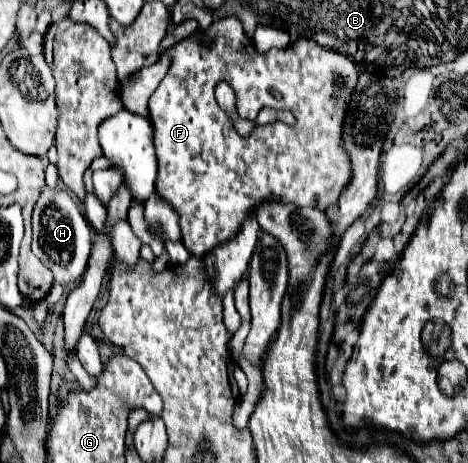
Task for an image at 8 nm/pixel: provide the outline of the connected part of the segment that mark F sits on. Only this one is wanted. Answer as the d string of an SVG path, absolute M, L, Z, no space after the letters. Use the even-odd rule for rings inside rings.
M225 17L225 19L219 19L215 21L207 31L203 31L203 37L199 35L193 35L193 37L187 37L185 41L179 41L177 45L173 45L171 49L167 49L167 55L171 57L171 67L165 75L165 79L161 81L161 85L155 89L155 93L151 95L149 99L149 119L151 119L151 125L153 125L153 141L155 141L155 153L157 153L157 161L159 161L159 175L157 175L157 185L155 185L155 191L161 199L165 199L169 205L173 205L173 209L179 213L179 227L181 227L181 243L187 247L187 251L195 257L205 257L207 253L211 253L217 245L233 239L245 219L249 215L253 215L257 211L259 205L263 205L267 199L275 199L275 201L283 201L283 203L293 203L297 207L315 207L319 211L325 211L329 205L335 205L341 191L349 185L351 181L351 161L349 161L349 153L345 153L345 145L343 145L343 125L345 125L345 115L347 115L347 109L349 109L349 101L357 89L357 79L359 79L359 65L353 57L345 55L345 53L337 53L337 51L331 51L331 49L325 49L321 47L319 43L315 43L313 39L297 39L293 45L285 47L285 49L271 49L267 55L261 55L255 51L255 45L253 41L245 35L243 31L243 25L237 17ZM219 81L227 81L233 91L235 91L235 97L237 97L237 111L243 119L255 119L259 109L261 107L271 107L271 109L289 109L293 115L295 115L295 125L289 127L281 121L275 121L275 123L267 123L267 125L257 125L255 131L249 135L249 137L241 137L231 119L225 115L225 111L217 105L215 101L215 85Z

